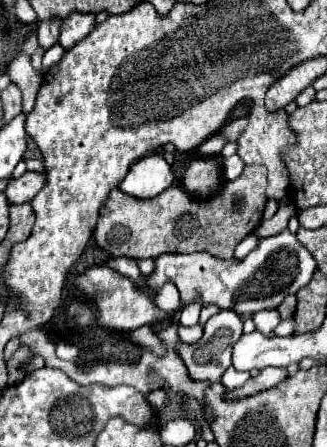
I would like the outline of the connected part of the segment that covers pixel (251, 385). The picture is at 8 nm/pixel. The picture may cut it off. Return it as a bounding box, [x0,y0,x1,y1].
[224,368,288,400]

